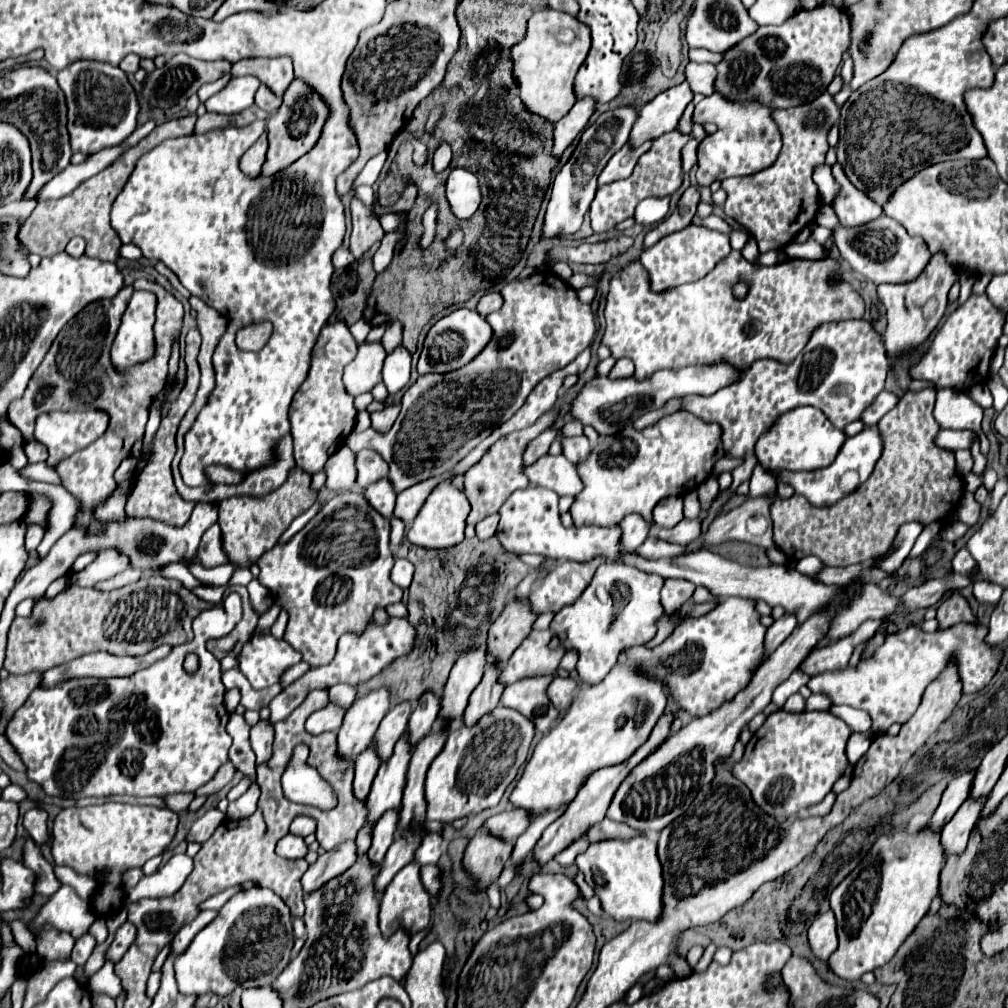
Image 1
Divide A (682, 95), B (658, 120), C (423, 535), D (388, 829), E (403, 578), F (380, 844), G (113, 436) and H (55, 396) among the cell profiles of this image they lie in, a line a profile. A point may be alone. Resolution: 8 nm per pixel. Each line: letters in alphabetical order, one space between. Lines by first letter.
A B
C
D F
E
G H

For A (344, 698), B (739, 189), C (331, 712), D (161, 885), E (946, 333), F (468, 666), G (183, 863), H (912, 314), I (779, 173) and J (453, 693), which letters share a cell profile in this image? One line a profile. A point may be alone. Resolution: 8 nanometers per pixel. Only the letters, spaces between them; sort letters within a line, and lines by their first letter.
A
B I
C
D G
E
F J
H

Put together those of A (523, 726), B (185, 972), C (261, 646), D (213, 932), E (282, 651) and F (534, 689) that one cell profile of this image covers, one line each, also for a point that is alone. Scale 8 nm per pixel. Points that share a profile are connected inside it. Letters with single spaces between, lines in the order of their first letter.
A
B D
C E
F

